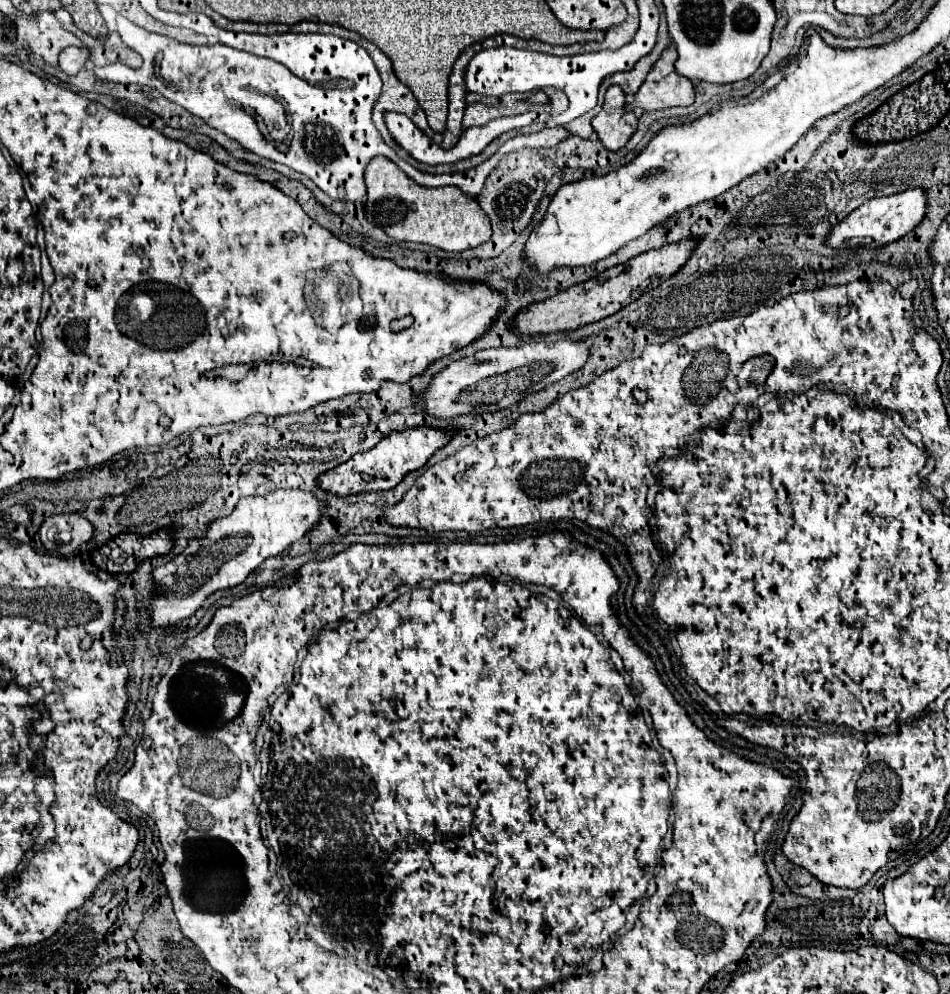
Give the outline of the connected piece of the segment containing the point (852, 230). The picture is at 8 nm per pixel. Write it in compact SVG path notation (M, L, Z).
M912 188L894 196L884 196L884 198L872 198L866 204L862 204L860 208L856 208L854 212L850 212L850 216L846 216L842 222L838 222L836 226L830 228L824 244L830 248L842 248L842 244L850 238L856 238L860 244L860 248L882 248L898 238L902 238L904 234L908 234L918 222L920 218L924 218L924 210L926 210L926 198L924 192L920 188Z

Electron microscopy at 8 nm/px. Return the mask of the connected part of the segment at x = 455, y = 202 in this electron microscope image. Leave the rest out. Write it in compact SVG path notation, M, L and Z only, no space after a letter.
M376 156L366 166L366 218L398 242L424 242L442 250L462 252L490 240L490 220L480 204L456 186L424 188L408 178L392 160Z

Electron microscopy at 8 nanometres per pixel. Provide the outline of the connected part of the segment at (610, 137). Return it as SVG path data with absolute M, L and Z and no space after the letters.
M616 84L610 86L600 114L596 114L592 118L592 126L598 132L600 142L608 150L618 150L634 134L636 124L638 124L638 120L636 120L634 112L626 110L624 92L620 90L620 86L616 86Z

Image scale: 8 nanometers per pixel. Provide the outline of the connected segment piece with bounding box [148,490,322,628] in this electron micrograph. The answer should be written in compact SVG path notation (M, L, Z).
M276 490L268 496L242 498L230 516L210 522L202 538L188 540L182 554L154 568L152 578L162 586L148 606L152 628L174 626L180 620L190 618L214 590L242 584L268 556L284 552L292 542L300 540L312 526L316 526L320 510L322 504L316 496L300 490Z

